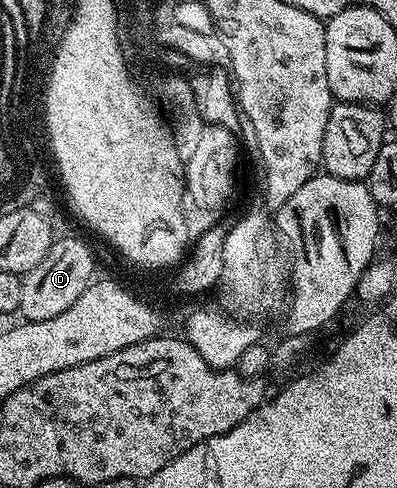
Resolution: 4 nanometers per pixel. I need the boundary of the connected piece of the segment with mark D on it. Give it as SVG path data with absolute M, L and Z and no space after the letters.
M60 238L42 256L42 264L34 267L22 277L22 304L18 311L21 319L29 322L50 320L58 312L66 312L82 292L86 292L89 282L93 281L92 250L80 238Z

